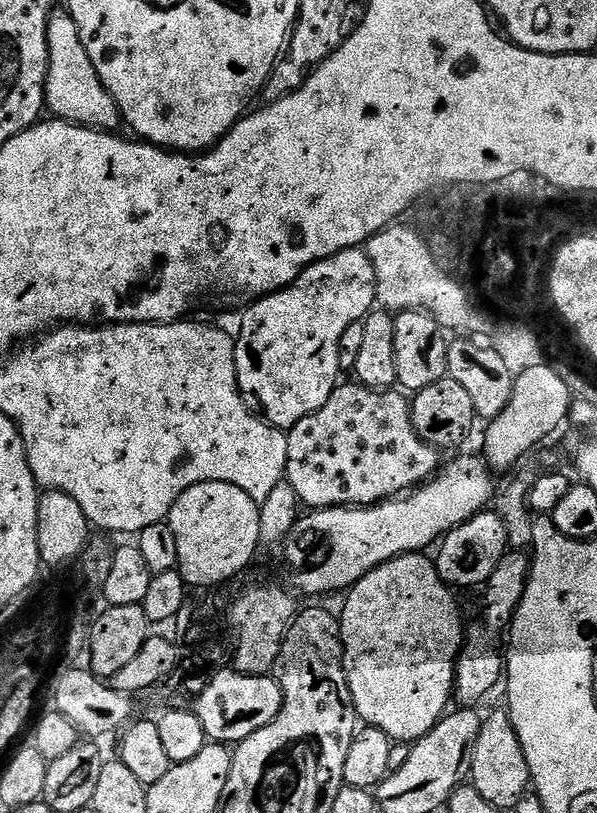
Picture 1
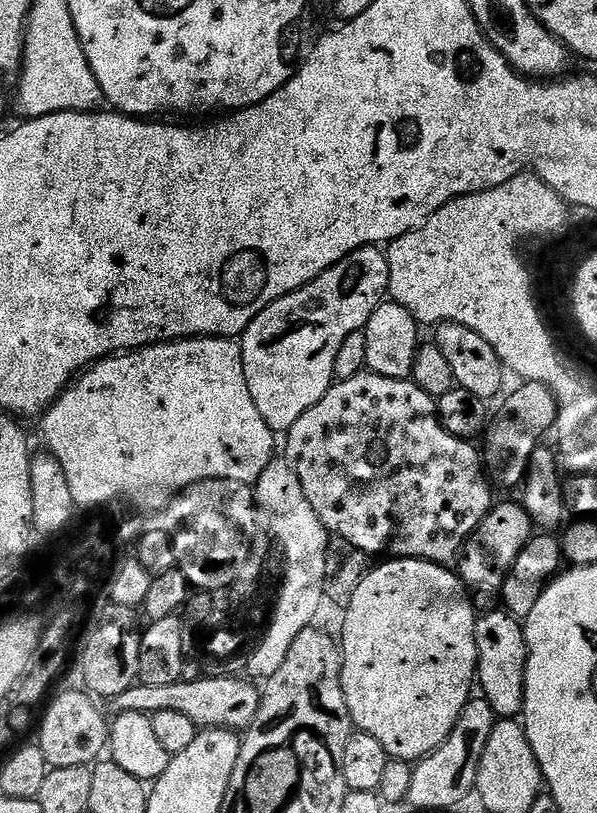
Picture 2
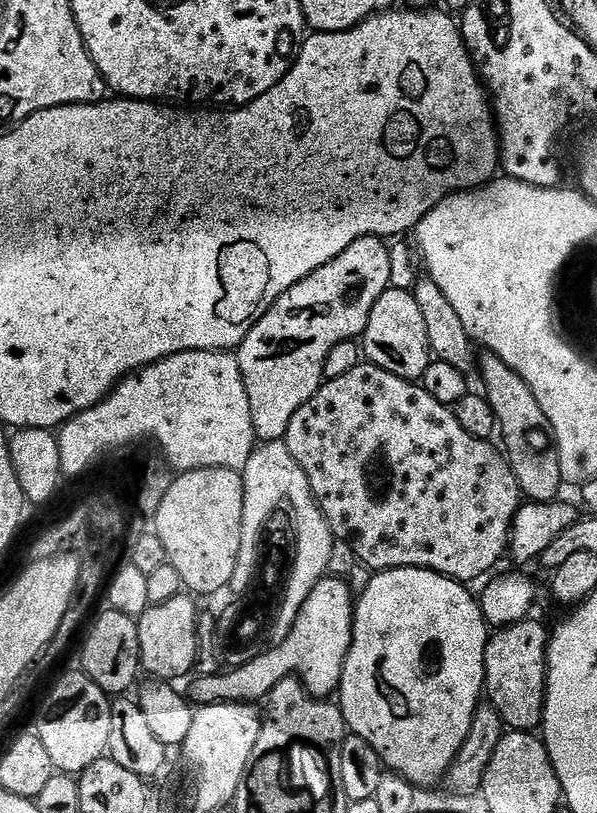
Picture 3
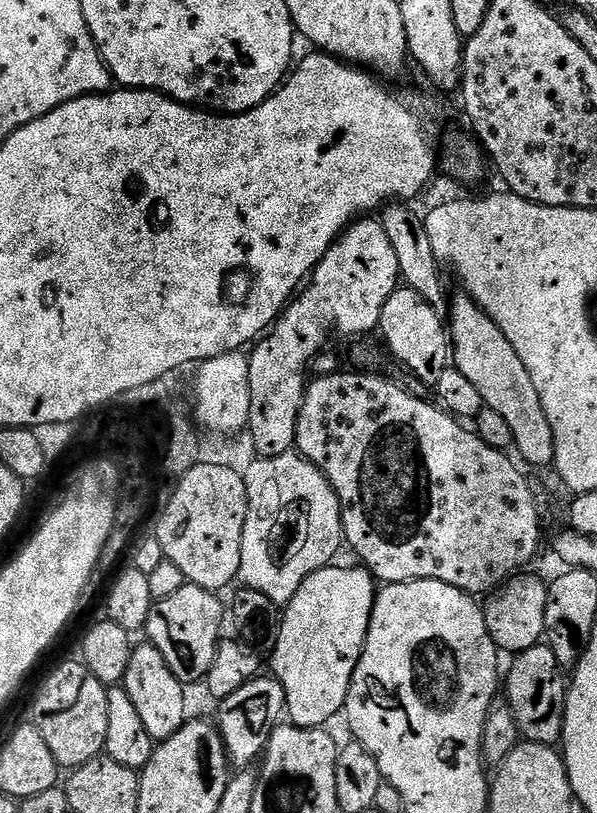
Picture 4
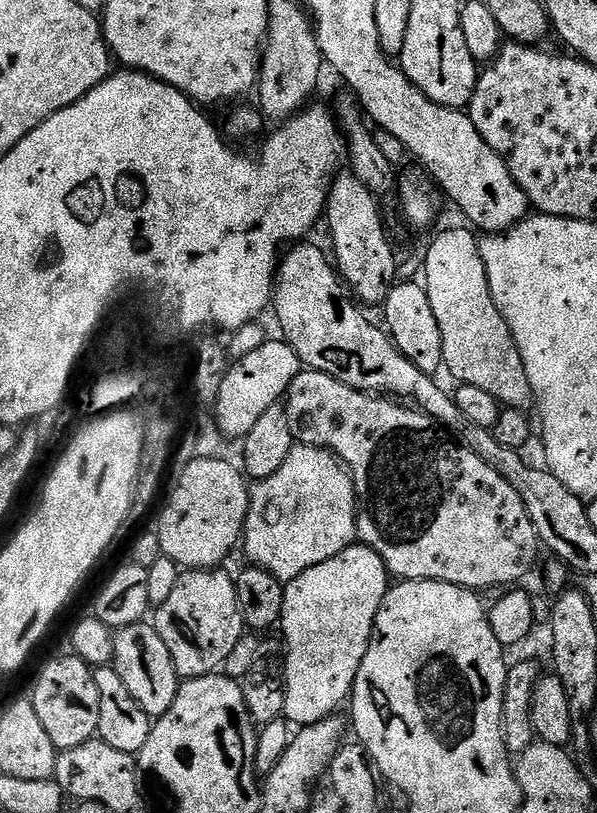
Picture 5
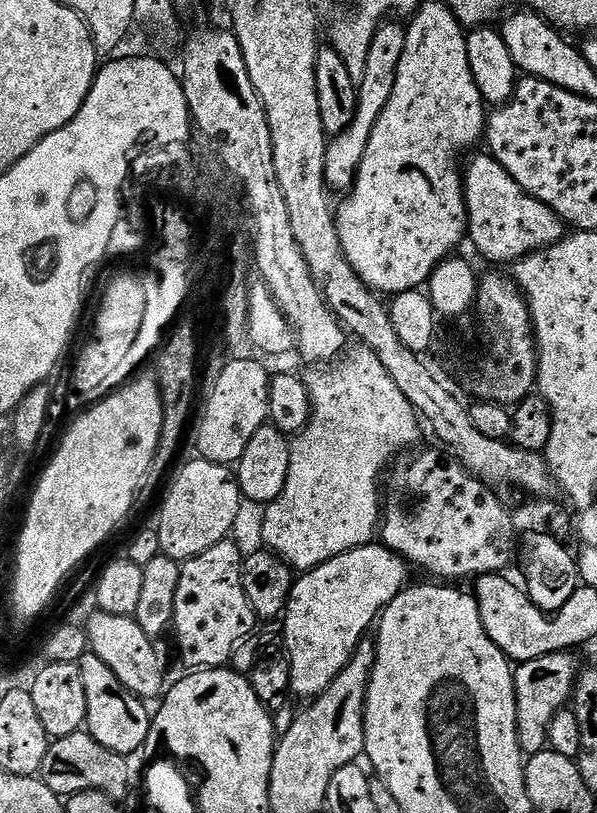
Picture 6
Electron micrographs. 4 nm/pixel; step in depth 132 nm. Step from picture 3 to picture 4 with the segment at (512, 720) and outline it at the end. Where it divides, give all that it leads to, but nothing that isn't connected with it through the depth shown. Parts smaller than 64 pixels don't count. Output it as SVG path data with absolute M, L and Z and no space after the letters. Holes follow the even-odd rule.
M539 642L533 648L527 649L526 651L519 653L519 655L517 655L513 660L516 661L513 662L512 669L510 669L509 672L507 669L506 679L503 681L502 684L502 692L508 701L510 710L514 714L514 722L516 723L517 730L520 731L521 737L523 737L523 739L527 741L527 743L547 744L549 746L559 745L564 735L564 698L566 695L566 676L561 669L560 663L558 662L558 658L554 658L554 650L550 650L548 648L547 643Z

